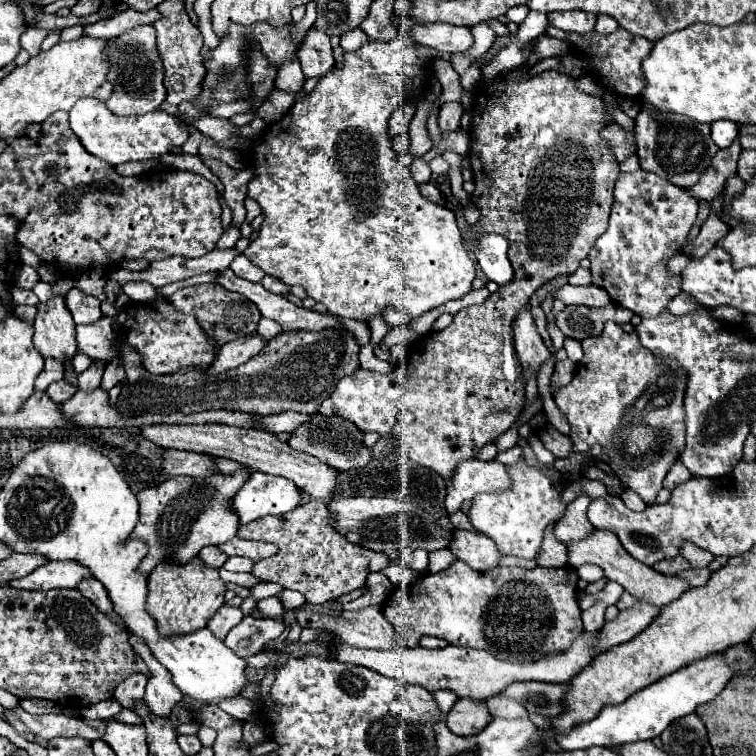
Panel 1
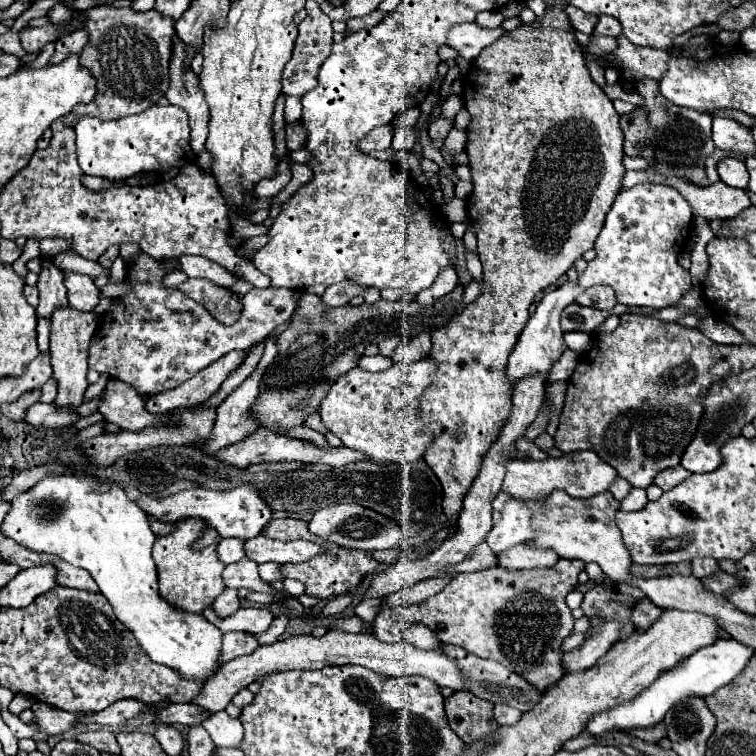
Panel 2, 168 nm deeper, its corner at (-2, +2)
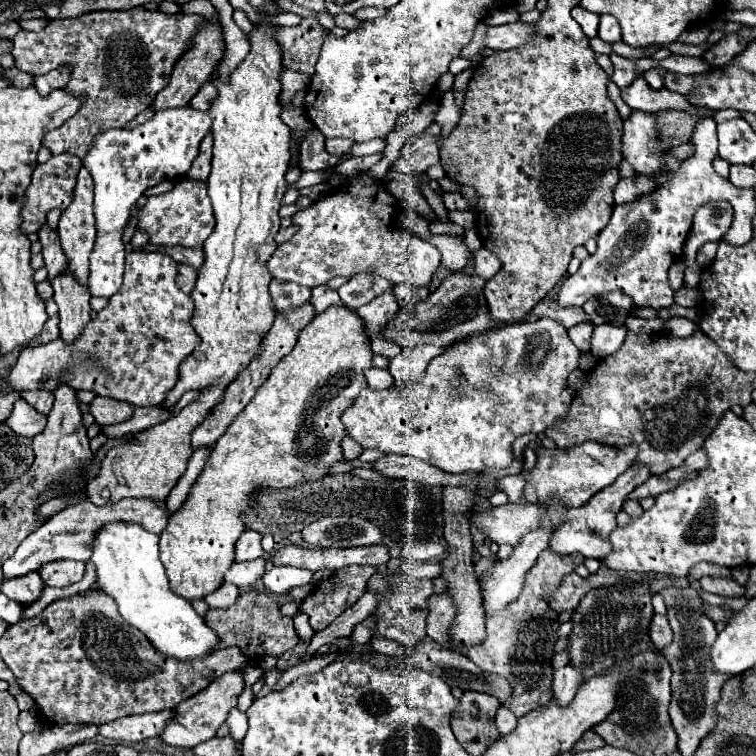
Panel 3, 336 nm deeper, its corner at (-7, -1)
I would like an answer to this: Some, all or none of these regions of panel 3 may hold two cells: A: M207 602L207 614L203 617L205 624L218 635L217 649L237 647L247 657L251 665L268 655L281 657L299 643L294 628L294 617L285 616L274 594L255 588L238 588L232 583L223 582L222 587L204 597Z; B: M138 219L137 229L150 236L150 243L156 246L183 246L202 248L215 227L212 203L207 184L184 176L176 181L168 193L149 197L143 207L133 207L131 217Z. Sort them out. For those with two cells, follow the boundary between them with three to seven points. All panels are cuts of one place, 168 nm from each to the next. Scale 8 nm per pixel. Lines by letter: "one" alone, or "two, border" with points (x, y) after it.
A: two, border (241, 589), (234, 602), (229, 606), (208, 608)
B: one

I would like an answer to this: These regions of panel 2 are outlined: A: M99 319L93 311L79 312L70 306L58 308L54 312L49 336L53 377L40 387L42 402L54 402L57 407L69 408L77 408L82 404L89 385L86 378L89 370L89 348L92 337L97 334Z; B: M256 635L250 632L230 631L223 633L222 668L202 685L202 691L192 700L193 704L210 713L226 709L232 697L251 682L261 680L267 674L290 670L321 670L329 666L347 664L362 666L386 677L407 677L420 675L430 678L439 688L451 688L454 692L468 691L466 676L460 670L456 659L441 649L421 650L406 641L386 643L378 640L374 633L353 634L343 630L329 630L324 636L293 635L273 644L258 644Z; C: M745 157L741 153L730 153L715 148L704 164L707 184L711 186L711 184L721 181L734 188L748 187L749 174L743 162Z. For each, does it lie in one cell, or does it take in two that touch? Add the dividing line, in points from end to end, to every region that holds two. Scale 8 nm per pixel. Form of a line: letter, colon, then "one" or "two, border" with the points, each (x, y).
A: two, border (53, 376), (57, 382), (57, 393), (54, 401)
B: two, border (259, 645), (254, 651), (233, 657), (223, 663)
C: two, border (742, 161), (732, 155), (726, 155), (715, 166), (720, 180)

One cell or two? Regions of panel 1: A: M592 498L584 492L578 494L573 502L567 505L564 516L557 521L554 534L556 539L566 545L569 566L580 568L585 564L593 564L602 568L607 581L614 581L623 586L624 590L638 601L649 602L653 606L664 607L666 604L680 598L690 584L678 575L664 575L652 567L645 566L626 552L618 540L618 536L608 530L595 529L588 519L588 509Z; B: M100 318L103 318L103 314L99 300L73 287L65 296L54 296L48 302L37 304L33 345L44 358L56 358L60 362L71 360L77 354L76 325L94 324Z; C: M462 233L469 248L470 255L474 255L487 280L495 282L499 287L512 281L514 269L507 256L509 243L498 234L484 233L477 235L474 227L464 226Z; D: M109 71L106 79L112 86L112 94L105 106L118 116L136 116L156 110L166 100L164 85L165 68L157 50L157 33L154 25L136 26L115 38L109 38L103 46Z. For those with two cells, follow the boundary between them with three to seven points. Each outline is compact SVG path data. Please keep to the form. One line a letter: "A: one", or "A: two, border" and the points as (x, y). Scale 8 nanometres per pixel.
A: two, border (595, 529), (585, 537), (569, 541), (565, 544)
B: two, border (65, 296), (65, 306), (76, 324)
C: one
D: one

